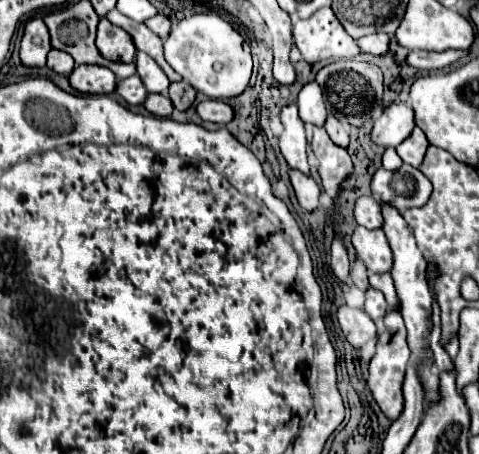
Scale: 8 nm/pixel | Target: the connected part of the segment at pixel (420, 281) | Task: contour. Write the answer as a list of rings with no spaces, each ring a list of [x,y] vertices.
[[[380,203],[382,205],[382,217],[384,217],[384,233],[388,237],[390,249],[394,253],[394,267],[392,267],[392,279],[396,285],[396,293],[400,299],[400,315],[404,317],[406,329],[408,329],[408,345],[412,351],[414,359],[432,359],[432,351],[428,349],[428,335],[432,329],[430,323],[430,313],[432,313],[432,299],[430,299],[430,291],[426,285],[426,261],[422,251],[418,251],[418,245],[414,241],[414,233],[410,229],[410,225],[406,225],[402,213],[390,205],[390,203]]]

